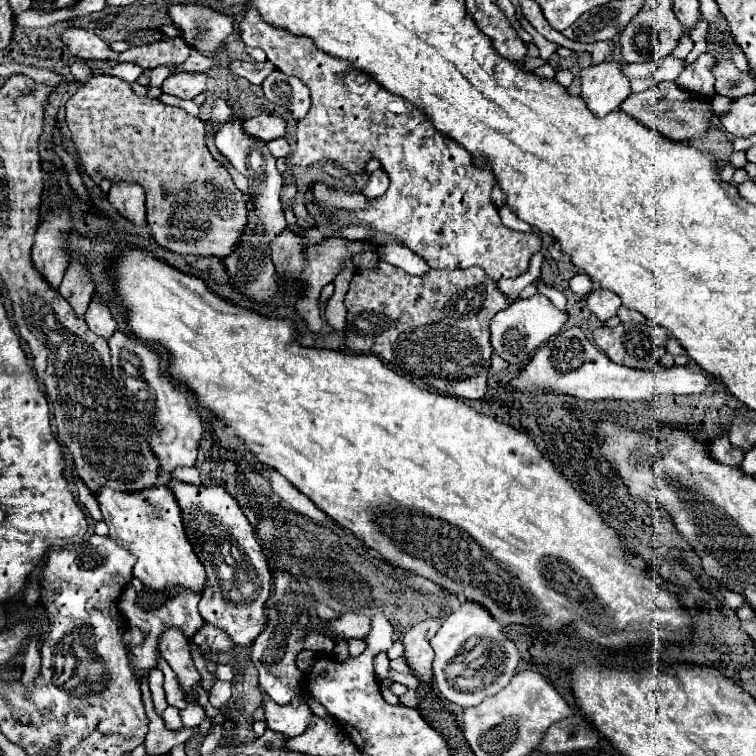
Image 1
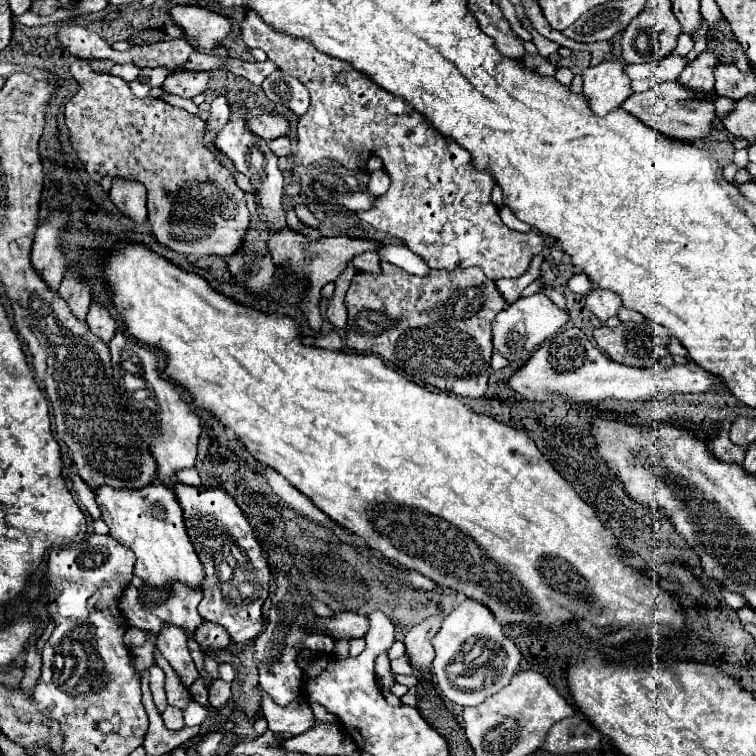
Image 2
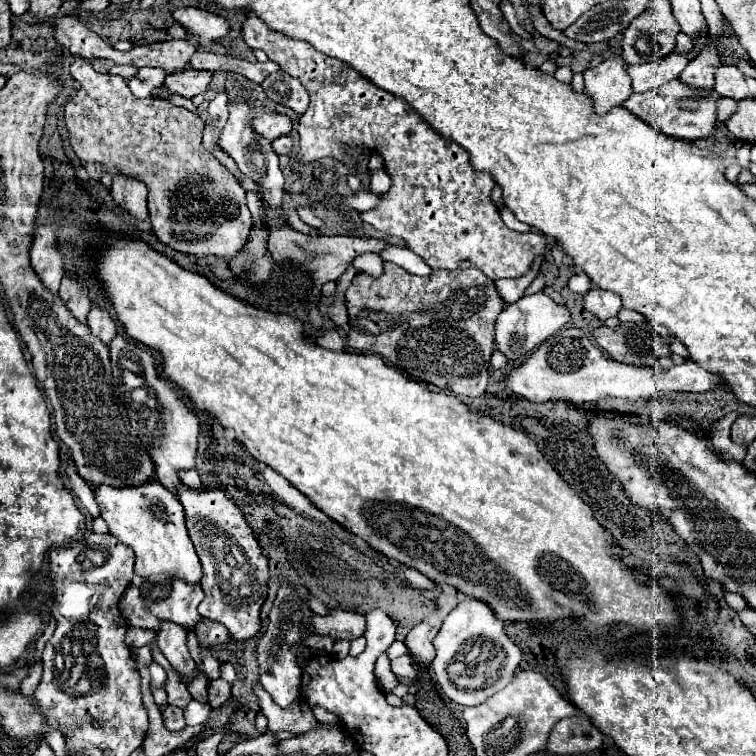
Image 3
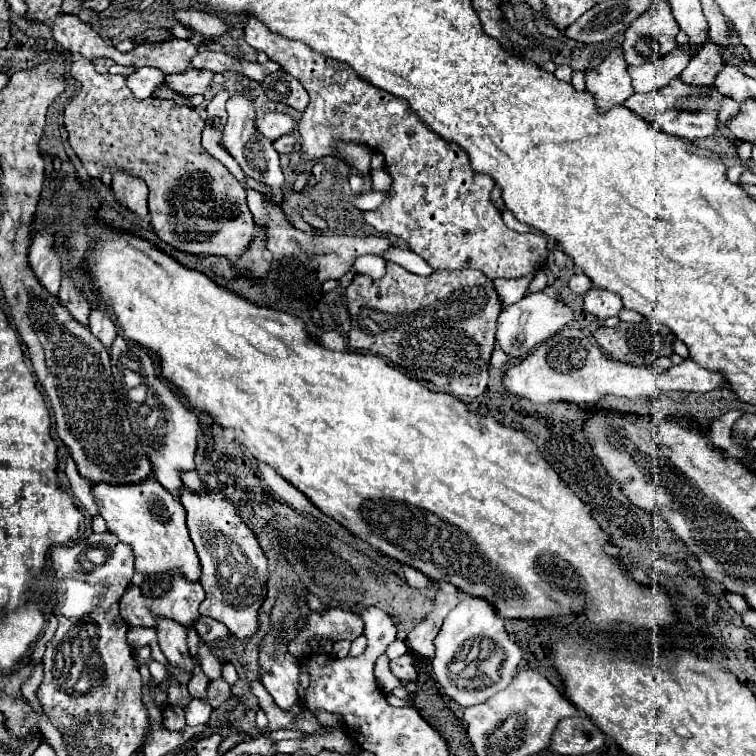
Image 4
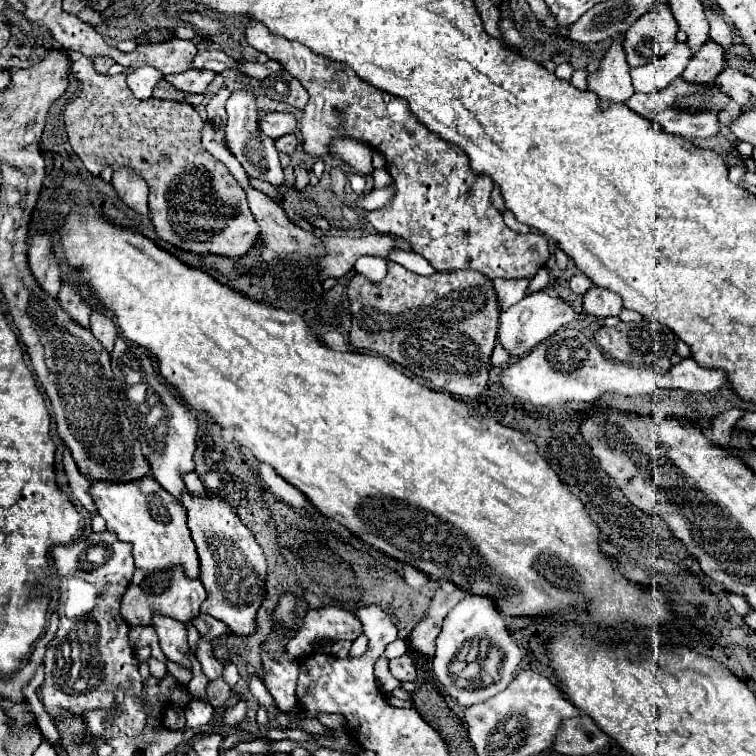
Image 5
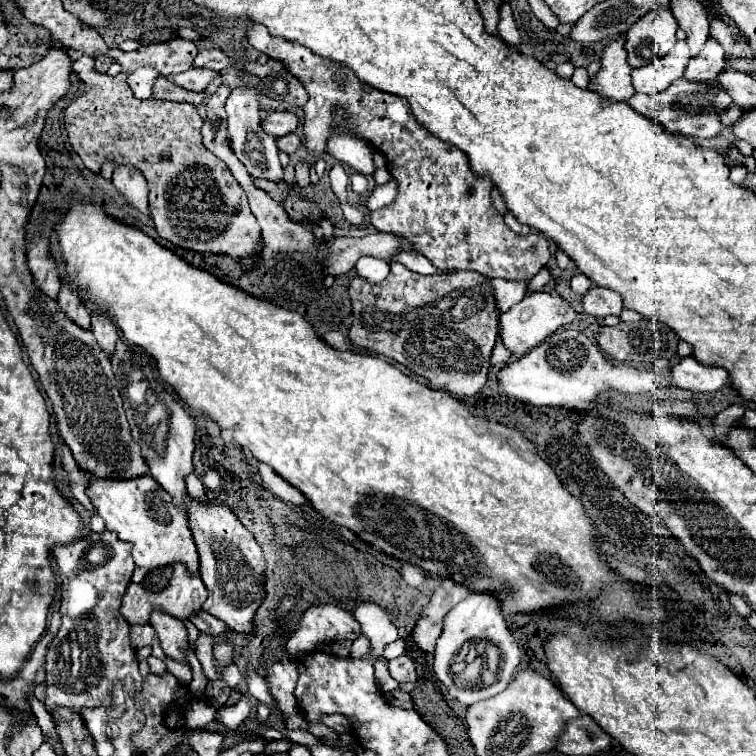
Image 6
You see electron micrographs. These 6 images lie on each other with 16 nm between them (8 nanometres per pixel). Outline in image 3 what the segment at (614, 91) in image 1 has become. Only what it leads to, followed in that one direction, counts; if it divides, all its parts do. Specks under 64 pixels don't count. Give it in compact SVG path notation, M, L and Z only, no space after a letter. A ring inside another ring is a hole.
M612 52L612 56L600 66L582 72L584 94L590 96L596 114L604 116L608 110L620 106L632 94L632 86L624 68L626 64L622 62L622 58Z

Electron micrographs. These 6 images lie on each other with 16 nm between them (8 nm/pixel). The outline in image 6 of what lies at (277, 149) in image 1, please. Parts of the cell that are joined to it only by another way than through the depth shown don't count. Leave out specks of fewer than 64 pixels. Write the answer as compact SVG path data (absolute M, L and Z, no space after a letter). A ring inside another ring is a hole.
M294 132L288 134L288 136L284 136L284 138L278 138L278 140L276 140L276 148L278 148L280 152L286 152L286 154L294 154L298 146L300 146L300 138L298 138Z

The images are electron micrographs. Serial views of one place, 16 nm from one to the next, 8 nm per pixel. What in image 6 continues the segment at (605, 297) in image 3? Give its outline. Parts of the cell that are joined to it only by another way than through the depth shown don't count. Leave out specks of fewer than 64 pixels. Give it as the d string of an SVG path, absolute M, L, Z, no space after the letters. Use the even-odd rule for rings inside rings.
M592 286L584 294L584 312L596 316L596 318L606 318L610 314L618 316L622 312L622 296L600 286Z

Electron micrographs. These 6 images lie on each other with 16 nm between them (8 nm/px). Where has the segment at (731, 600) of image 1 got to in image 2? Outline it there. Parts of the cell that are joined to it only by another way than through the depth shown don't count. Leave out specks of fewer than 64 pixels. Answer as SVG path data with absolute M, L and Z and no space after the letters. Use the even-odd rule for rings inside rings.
M722 588L722 596L724 596L726 604L728 604L730 608L734 608L734 610L740 610L740 608L746 604L746 600L744 600L740 594L732 594L732 592L728 592L726 588Z

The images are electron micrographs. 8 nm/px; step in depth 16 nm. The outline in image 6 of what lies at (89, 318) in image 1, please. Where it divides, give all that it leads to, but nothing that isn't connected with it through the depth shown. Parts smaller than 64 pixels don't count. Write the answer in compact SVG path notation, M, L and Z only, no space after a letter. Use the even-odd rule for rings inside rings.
M92 314L92 334L96 336L96 340L100 342L102 350L112 356L114 352L114 344L116 340L120 338L118 336L118 328L114 326L114 322L108 318L108 316L102 316L102 314Z

